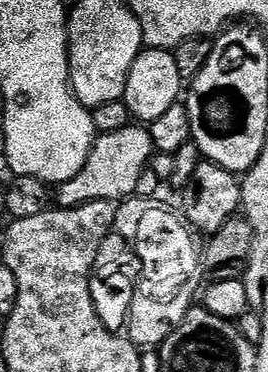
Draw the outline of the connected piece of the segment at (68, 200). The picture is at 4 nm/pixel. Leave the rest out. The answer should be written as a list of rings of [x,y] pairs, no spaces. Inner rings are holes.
[[[132,124],[121,128],[121,132],[98,135],[91,145],[89,160],[85,160],[85,168],[81,168],[73,180],[58,183],[58,205],[66,208],[86,202],[122,203],[135,194],[141,174],[149,168],[152,153],[150,129],[142,125]]]

